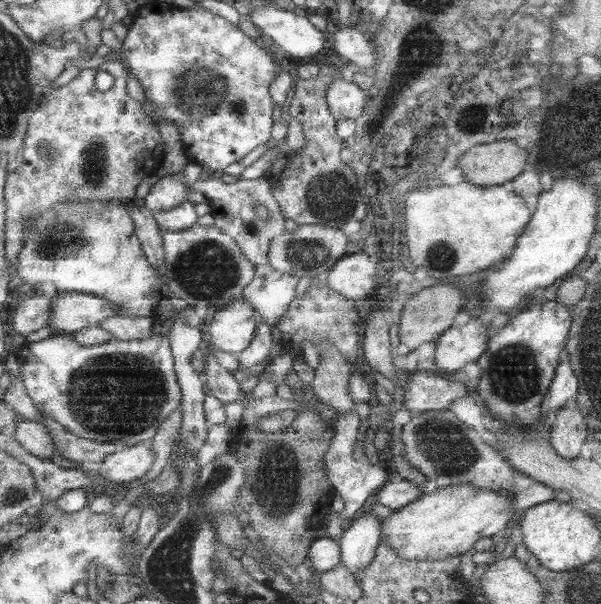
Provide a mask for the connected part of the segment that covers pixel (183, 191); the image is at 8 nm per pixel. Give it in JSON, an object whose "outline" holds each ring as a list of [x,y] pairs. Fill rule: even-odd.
{"outline":[[[165,176],[158,180],[147,195],[145,206],[154,213],[173,210],[188,200],[187,191],[189,188],[185,181],[177,179],[176,176]]]}

